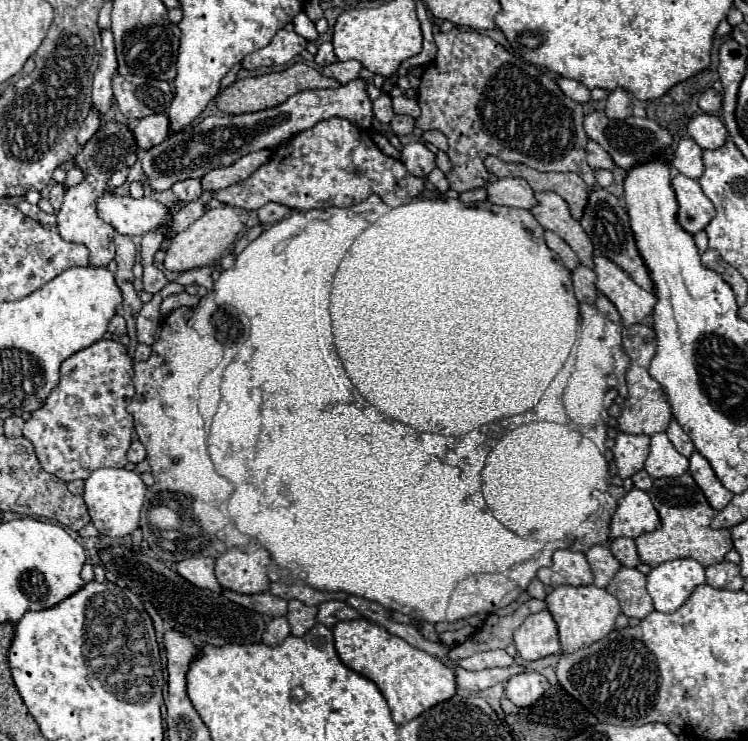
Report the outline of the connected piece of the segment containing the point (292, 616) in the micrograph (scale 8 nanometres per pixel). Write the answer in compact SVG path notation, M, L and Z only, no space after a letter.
M290 601L288 603L288 623L292 627L292 635L304 635L312 627L312 619L316 619L318 609L308 607L302 601Z

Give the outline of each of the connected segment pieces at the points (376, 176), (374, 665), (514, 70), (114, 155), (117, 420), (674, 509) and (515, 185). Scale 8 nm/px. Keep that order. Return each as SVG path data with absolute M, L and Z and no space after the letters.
M334 117L320 121L312 129L296 133L292 139L276 147L268 163L258 167L248 179L226 189L218 189L212 197L246 211L256 211L266 203L280 203L290 209L308 211L352 207L376 193L386 205L398 207L422 195L426 191L424 183L424 179L410 175L402 161L384 155L366 131L346 119Z
M366 619L340 621L334 627L334 639L342 663L378 685L380 693L388 701L392 721L396 725L412 721L426 709L450 699L456 693L454 673L446 663L442 663L438 657L428 655L426 651L412 647L376 623L370 623Z
M454 27L448 33L436 33L434 41L438 47L436 59L424 69L416 95L416 101L422 109L422 115L416 119L416 127L422 131L438 129L448 137L448 157L452 161L452 171L446 177L450 189L462 193L484 187L488 183L488 169L484 167L486 155L496 155L502 161L524 163L538 171L572 171L578 173L588 187L596 185L596 177L586 163L588 135L582 129L584 109L580 103L566 97L552 77L548 77L538 67L516 59L494 39L476 31Z
M114 121L102 123L100 129L94 133L94 137L74 157L76 165L86 173L86 179L80 185L70 187L66 191L62 209L56 215L58 233L64 241L84 245L90 251L90 267L106 267L114 259L114 245L110 247L110 241L114 239L116 231L96 215L96 197L102 195L106 181L112 177L112 173L122 167L132 167L136 157L138 157L138 147L134 143L132 131L124 123L114 123Z
M112 339L74 353L60 367L60 383L46 397L46 405L24 423L24 437L34 445L46 473L62 481L88 479L100 467L124 467L134 421L126 405L134 397L134 369L126 347Z
M686 471L680 477L664 477L664 479L654 479L652 489L648 491L648 497L652 499L658 515L660 515L660 527L652 533L644 533L636 539L636 549L638 557L642 563L656 567L664 561L670 559L696 559L704 567L720 563L724 555L732 549L732 539L728 529L718 529L714 531L710 527L716 511L708 505L704 493L692 479L692 475Z
M498 179L490 185L486 185L488 201L494 205L506 205L506 207L520 207L530 209L534 207L534 191L524 179Z

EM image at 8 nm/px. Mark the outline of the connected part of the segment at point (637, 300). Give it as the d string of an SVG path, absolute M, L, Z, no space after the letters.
M594 257L594 273L596 289L616 305L624 325L640 323L646 315L652 313L656 297L650 291L638 287L616 263L606 257Z

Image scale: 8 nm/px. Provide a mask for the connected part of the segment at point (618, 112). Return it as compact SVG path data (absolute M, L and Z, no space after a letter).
M618 87L614 89L608 99L606 99L606 115L610 115L612 119L626 119L632 115L632 101L628 97L628 93Z

